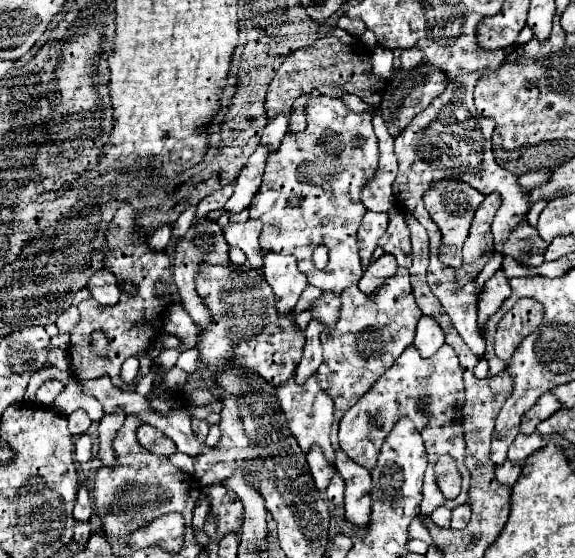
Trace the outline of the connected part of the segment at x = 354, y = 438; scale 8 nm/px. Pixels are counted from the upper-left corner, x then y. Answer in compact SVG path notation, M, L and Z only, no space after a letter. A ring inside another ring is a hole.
M445 343L435 355L423 359L417 353L417 349L413 345L409 345L397 357L397 361L389 367L389 371L385 371L377 379L377 385L373 385L373 389L369 389L369 393L365 393L365 397L361 397L361 401L357 401L357 405L353 405L339 421L341 449L361 467L373 469L373 465L377 461L377 453L379 453L385 437L389 435L389 429L393 427L393 423L401 415L409 417L415 423L415 427L419 429L419 433L425 441L427 457L429 457L425 483L423 483L421 513L429 515L439 505L453 509L467 501L469 483L471 483L469 471L465 469L465 433L463 433L463 417L461 417L463 401L465 401L463 373L461 373L455 351ZM443 453L449 453L457 461L457 467L463 477L463 487L461 487L461 493L457 499L445 499L435 483L433 467L435 467L435 461Z

